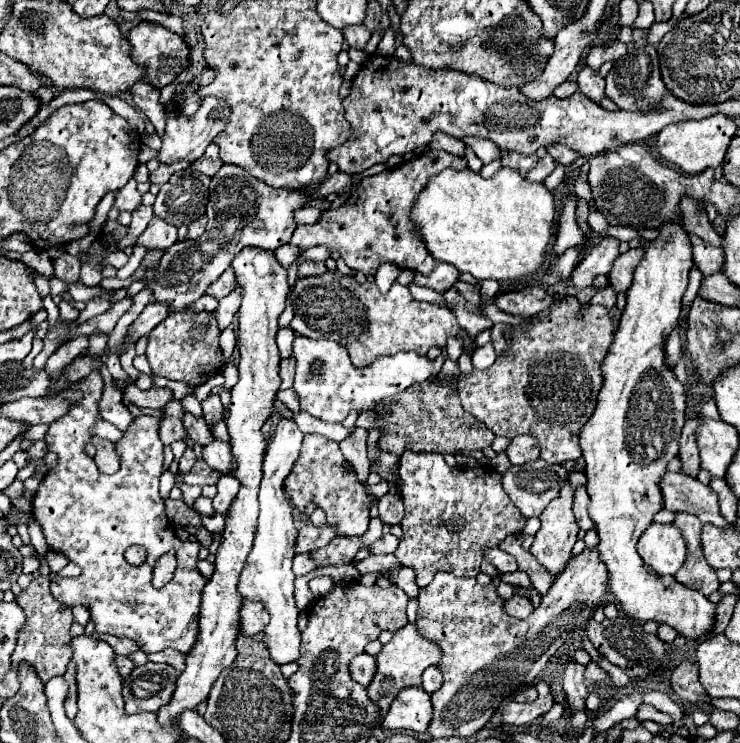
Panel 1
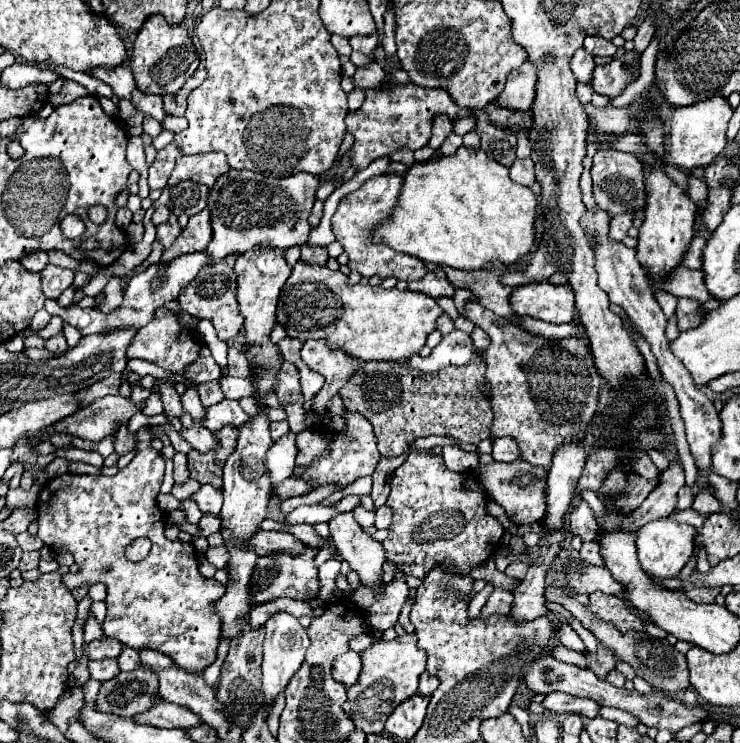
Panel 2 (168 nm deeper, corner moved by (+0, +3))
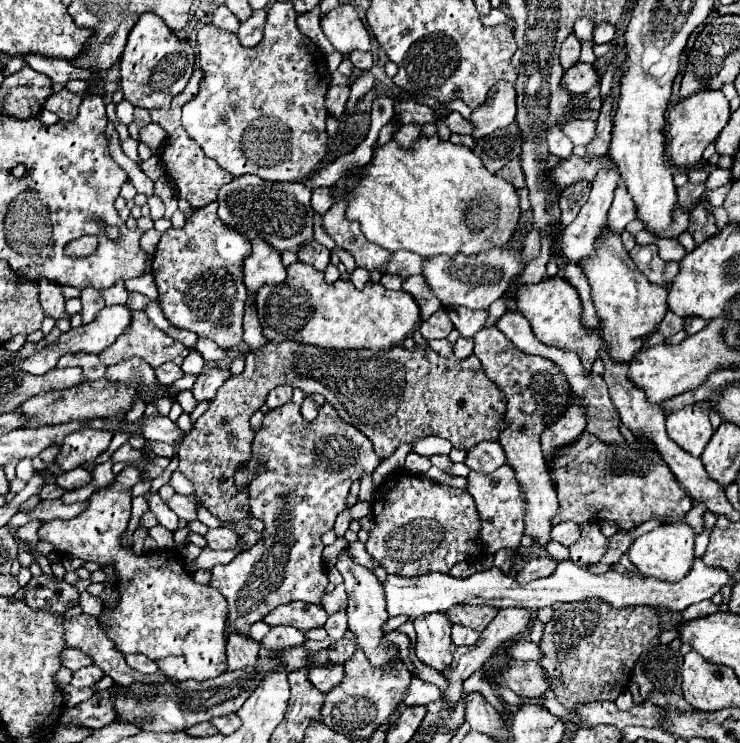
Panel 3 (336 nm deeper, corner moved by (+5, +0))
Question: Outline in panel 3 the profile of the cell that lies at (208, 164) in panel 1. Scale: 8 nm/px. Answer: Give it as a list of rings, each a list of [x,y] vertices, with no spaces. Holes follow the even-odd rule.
[[[197,66],[197,70],[193,72],[189,84],[185,86],[185,90],[183,90],[179,96],[173,98],[171,108],[169,108],[167,112],[163,112],[163,110],[151,110],[151,112],[149,112],[149,114],[151,114],[151,120],[153,120],[155,124],[163,126],[163,128],[167,130],[167,134],[169,134],[169,142],[167,142],[165,152],[163,152],[163,156],[161,156],[161,160],[163,160],[163,164],[165,164],[165,168],[167,168],[167,174],[173,178],[173,182],[175,182],[175,186],[177,186],[179,198],[189,200],[189,204],[191,204],[193,208],[199,208],[199,206],[209,204],[209,202],[215,202],[215,196],[217,196],[219,188],[221,188],[223,184],[227,184],[227,182],[233,180],[233,176],[231,176],[229,172],[225,172],[223,168],[219,168],[219,164],[217,164],[215,160],[207,158],[207,156],[203,154],[203,150],[201,150],[197,144],[191,142],[191,138],[187,136],[187,132],[185,132],[183,126],[181,126],[181,108],[183,108],[185,102],[189,102],[191,98],[197,96],[201,76],[203,76],[203,72],[201,72],[199,66]]]

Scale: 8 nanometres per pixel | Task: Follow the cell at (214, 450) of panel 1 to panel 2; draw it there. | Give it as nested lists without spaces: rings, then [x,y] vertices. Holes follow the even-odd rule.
[[[192,423],[192,427],[188,427],[188,429],[182,427],[180,437],[184,437],[200,453],[206,453],[216,447],[216,437],[212,435],[212,431],[208,431],[206,427],[202,427],[198,423]]]

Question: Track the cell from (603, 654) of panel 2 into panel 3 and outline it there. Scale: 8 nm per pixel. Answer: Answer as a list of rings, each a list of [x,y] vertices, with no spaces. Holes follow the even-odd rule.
[[[583,600],[569,602],[555,610],[553,620],[545,624],[543,640],[539,648],[543,650],[543,668],[551,672],[551,680],[555,680],[555,696],[565,708],[575,708],[583,700],[615,700],[623,690],[627,690],[631,670],[639,654],[651,646],[657,646],[659,640],[659,616],[651,606],[627,606],[627,608],[611,608],[599,600]]]

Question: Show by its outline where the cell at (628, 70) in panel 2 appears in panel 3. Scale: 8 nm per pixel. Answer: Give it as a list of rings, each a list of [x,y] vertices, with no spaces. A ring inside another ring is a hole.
[[[575,64],[575,68],[567,70],[567,76],[563,76],[563,84],[567,84],[567,90],[577,96],[583,92],[589,92],[593,86],[597,86],[601,76],[593,68],[593,64]]]

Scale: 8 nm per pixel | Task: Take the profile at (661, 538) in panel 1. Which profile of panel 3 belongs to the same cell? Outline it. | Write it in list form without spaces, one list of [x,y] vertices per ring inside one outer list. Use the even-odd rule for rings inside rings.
[[[673,522],[673,524],[661,524],[659,528],[639,536],[631,548],[629,548],[629,560],[633,562],[633,566],[641,572],[647,574],[651,578],[657,580],[667,580],[667,582],[675,582],[681,580],[691,564],[693,564],[693,544],[695,544],[695,532],[687,522]]]

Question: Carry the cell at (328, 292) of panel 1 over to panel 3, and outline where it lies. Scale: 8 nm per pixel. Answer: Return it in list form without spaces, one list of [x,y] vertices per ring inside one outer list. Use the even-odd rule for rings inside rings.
[[[295,262],[287,268],[287,280],[277,286],[265,286],[257,294],[257,314],[263,326],[263,336],[269,342],[283,342],[295,340],[299,344],[311,344],[327,350],[393,350],[401,346],[407,336],[411,336],[421,326],[421,310],[415,298],[409,292],[393,292],[381,284],[367,282],[363,290],[355,288],[349,280],[337,280],[333,284],[325,284],[323,272]]]

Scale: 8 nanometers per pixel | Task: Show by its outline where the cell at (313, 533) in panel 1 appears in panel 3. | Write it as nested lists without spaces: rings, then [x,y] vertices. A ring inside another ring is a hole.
[[[215,528],[205,534],[207,546],[213,550],[233,550],[239,546],[241,536],[235,534],[231,528]]]

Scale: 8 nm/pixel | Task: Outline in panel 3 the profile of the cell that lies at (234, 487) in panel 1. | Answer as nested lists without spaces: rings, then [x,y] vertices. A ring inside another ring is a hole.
[[[175,494],[169,502],[169,508],[183,520],[191,522],[191,520],[197,520],[197,498],[195,496],[183,496],[183,494]]]

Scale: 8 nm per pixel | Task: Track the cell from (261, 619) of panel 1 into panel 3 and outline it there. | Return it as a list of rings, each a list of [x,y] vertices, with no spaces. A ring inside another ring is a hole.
[[[289,602],[281,604],[275,610],[271,610],[263,622],[269,626],[279,626],[279,624],[291,624],[299,630],[311,630],[311,628],[321,628],[329,616],[325,616],[325,610],[321,604],[307,604],[307,602]]]

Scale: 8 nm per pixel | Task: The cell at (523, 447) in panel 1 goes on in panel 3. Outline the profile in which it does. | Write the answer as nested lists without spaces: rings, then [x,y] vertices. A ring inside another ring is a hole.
[[[481,442],[481,444],[477,444],[475,448],[471,448],[467,452],[465,464],[471,470],[489,474],[489,472],[497,470],[499,466],[507,464],[507,456],[505,456],[503,446],[499,442]]]

